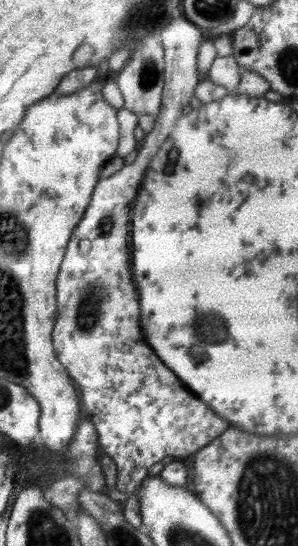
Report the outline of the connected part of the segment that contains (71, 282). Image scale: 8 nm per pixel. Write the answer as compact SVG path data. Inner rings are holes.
M187 18L174 19L163 28L159 40L164 47L164 90L162 91L161 109L156 115L153 129L144 136L143 147L138 156L123 168L107 178L100 178L93 190L89 207L85 210L81 221L73 229L67 245L67 253L61 262L61 271L56 281L57 314L52 332L52 345L57 359L68 371L72 380L79 385L81 392L81 409L88 420L93 422L98 433L99 445L103 453L108 455L116 465L116 489L128 495L123 502L123 516L133 527L144 530L140 514L139 498L134 493L142 481L149 475L149 469L170 455L182 460L184 457L197 453L210 441L219 437L227 428L221 417L217 417L203 401L193 397L181 381L177 381L175 373L169 371L161 359L149 349L145 337L139 327L139 295L135 291L131 273L129 273L129 219L135 197L139 193L145 170L155 157L157 150L165 143L174 130L176 121L183 115L183 107L187 107L194 95L197 84L203 76L198 71L197 56L201 45L200 28Z

